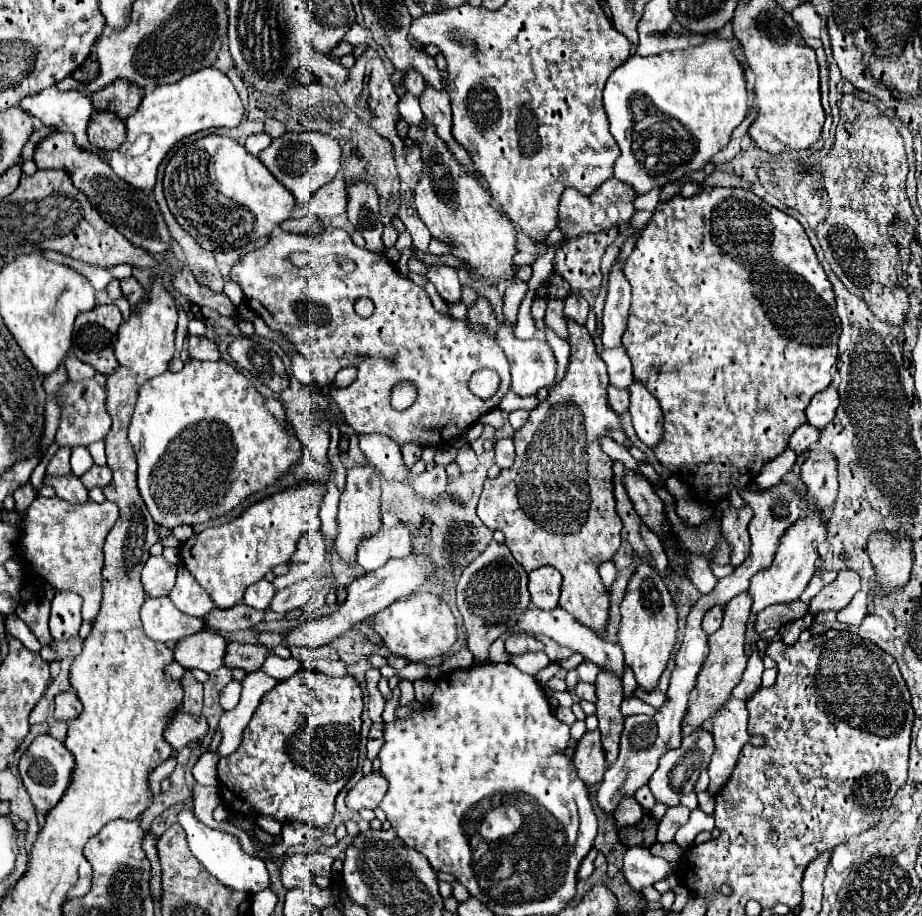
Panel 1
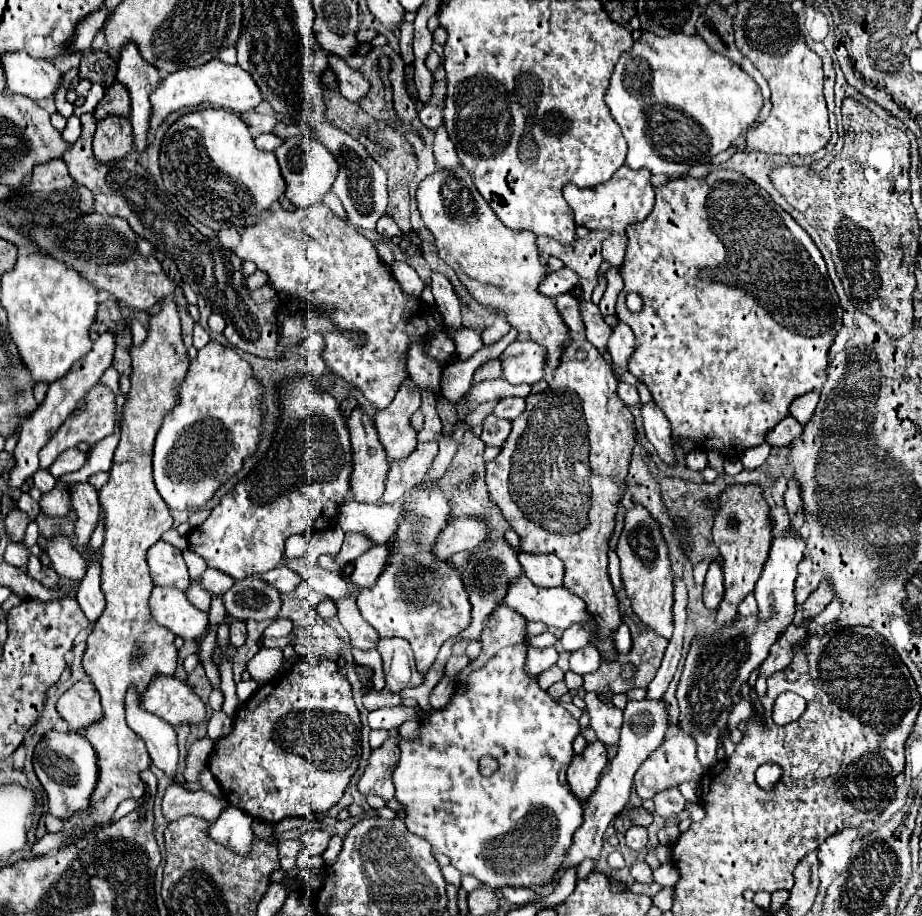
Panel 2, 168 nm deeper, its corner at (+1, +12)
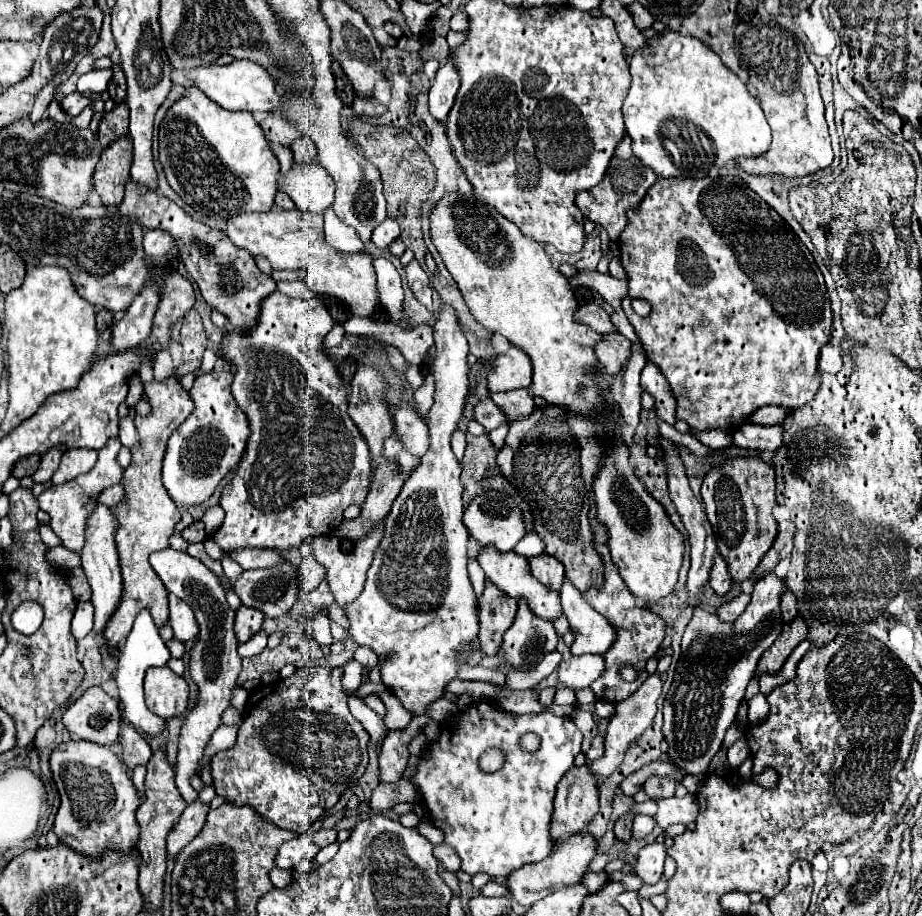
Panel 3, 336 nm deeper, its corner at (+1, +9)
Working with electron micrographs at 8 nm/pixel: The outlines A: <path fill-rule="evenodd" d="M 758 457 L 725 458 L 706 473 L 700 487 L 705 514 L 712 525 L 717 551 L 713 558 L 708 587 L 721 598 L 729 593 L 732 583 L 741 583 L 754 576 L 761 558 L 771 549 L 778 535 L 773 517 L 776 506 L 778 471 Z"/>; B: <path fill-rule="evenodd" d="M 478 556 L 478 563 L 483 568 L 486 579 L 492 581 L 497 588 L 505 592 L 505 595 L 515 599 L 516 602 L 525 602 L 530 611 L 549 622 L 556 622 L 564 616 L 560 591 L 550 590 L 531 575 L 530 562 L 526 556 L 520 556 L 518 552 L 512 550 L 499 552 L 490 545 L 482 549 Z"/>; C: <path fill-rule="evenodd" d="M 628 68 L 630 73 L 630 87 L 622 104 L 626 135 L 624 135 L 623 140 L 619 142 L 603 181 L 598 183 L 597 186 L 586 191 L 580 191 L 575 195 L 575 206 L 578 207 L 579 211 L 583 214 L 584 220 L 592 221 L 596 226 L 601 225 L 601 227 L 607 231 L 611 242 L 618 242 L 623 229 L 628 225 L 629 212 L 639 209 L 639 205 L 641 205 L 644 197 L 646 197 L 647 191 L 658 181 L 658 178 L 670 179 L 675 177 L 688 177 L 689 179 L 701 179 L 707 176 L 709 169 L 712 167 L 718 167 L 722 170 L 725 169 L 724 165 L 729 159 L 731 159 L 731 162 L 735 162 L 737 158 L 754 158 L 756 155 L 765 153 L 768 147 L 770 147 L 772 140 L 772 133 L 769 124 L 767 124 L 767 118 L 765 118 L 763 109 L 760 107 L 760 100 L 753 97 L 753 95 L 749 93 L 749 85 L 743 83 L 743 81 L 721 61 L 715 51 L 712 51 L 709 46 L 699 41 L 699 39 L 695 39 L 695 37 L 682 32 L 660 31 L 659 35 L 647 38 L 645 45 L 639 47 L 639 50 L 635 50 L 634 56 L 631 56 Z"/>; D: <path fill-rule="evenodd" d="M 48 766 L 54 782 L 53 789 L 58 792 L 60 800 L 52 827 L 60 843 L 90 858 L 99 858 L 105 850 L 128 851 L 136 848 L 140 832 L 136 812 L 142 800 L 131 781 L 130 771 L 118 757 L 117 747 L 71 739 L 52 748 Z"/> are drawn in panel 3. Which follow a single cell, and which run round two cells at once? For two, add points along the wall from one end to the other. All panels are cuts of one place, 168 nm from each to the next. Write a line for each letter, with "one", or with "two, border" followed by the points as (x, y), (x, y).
A: two, border (720, 553), (720, 556), (726, 563), (732, 582)
B: one
C: two, border (626, 135), (630, 138), (632, 154), (658, 177)
D: one

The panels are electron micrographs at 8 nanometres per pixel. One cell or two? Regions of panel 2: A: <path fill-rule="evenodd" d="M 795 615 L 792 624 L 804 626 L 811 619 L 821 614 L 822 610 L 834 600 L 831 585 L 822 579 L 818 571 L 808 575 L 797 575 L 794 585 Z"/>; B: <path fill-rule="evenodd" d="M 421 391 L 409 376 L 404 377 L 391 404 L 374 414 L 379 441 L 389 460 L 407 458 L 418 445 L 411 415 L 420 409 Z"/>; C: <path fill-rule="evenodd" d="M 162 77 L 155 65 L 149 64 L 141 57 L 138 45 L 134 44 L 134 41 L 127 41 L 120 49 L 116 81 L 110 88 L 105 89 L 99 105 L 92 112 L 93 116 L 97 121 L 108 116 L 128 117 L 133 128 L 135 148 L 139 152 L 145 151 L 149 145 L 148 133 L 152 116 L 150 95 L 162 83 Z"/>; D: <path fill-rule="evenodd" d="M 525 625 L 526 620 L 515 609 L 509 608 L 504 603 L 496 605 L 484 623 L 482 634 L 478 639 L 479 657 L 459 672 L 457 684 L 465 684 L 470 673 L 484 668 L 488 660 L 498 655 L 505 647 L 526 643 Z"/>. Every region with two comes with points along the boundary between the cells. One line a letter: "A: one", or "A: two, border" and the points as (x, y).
A: two, border (822, 579), (804, 601), (796, 605)
B: one
C: two, border (116, 81), (128, 92), (130, 102), (128, 117)
D: one

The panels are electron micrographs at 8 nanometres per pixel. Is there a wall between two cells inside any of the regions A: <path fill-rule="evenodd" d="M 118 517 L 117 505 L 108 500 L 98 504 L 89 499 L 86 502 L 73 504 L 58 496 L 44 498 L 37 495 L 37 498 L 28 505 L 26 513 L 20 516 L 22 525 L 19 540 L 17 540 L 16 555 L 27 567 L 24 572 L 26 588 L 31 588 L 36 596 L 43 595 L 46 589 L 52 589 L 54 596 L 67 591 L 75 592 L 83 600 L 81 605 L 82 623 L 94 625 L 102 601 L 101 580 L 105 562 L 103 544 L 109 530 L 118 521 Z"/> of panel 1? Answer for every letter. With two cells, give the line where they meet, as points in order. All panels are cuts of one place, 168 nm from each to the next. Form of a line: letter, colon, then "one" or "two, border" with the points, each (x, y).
A: one

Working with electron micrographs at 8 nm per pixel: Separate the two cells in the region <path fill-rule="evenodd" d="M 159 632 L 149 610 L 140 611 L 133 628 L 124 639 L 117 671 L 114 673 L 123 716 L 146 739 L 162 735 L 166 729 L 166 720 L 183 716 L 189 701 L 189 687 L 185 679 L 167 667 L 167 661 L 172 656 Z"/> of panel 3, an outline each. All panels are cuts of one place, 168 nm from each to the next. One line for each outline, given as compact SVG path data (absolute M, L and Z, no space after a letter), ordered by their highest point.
M149 610L140 611L139 615L136 615L133 628L131 628L129 635L124 639L124 644L118 656L117 671L114 673L119 690L120 706L122 711L124 711L123 716L146 739L162 735L163 730L166 729L166 720L152 713L147 708L144 699L145 672L153 667L167 666L167 661L172 657L168 645L164 643L159 632L158 627L156 627L154 620L151 618Z
M153 667L145 672L144 699L147 708L164 720L186 713L189 687L185 679L169 667Z

